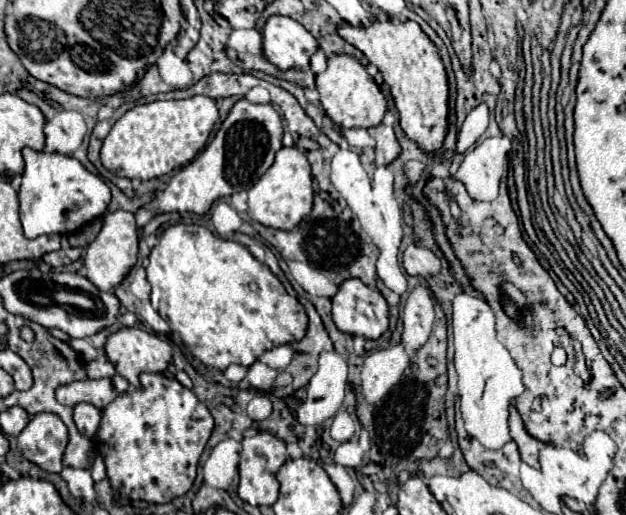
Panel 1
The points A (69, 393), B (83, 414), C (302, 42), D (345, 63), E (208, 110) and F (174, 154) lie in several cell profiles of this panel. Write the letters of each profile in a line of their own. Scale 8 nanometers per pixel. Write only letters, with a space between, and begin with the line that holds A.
A
B
C
D
E F

